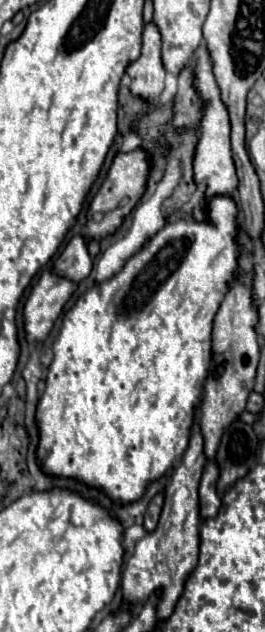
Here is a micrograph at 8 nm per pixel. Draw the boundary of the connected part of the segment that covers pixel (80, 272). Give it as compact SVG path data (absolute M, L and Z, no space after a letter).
M77 234L77 236L73 236L69 240L69 244L65 246L65 250L57 258L55 272L61 274L61 276L65 276L65 278L71 278L75 282L81 282L83 278L89 276L91 266L93 266L93 260L89 256L87 244L85 244L83 236Z

